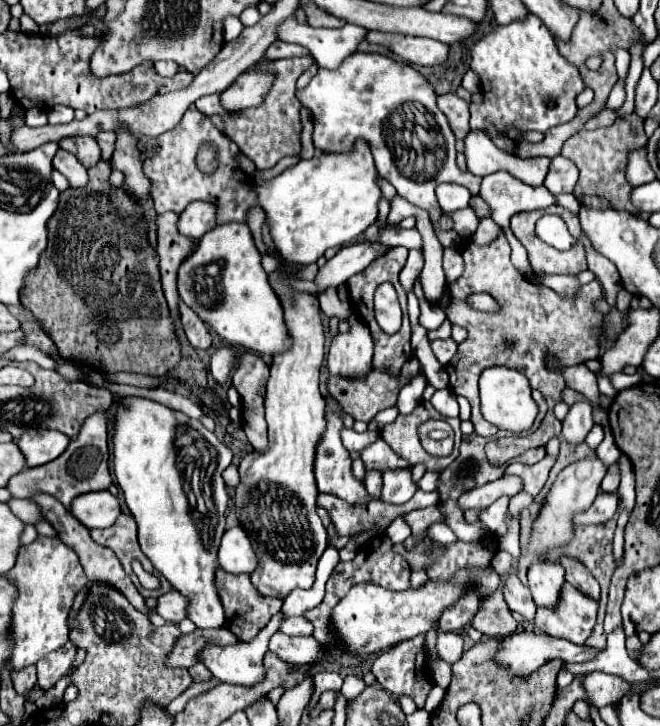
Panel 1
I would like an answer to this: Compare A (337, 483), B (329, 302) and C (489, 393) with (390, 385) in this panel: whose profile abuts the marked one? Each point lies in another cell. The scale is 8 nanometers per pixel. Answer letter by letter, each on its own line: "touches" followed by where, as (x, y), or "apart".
A: touches (337, 401)
B: apart
C: apart

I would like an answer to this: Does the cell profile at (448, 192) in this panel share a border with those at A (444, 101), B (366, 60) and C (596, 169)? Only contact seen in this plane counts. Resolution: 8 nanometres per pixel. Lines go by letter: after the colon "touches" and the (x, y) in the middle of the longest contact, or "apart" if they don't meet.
A: apart
B: touches (445, 182)
C: apart

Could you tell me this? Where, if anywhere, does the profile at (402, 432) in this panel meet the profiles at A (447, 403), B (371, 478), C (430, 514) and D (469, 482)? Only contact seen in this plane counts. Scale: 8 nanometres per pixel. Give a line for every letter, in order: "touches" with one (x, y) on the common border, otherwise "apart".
A: touches (436, 409)
B: apart
C: apart
D: touches (456, 457)

